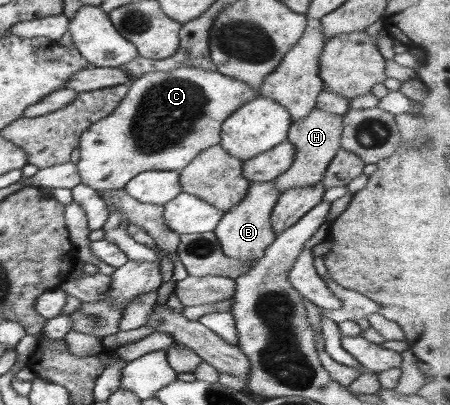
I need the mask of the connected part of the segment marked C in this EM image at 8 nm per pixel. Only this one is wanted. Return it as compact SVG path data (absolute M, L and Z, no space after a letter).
M181 66L171 72L153 71L131 80L127 94L117 108L80 136L80 159L76 163L81 183L95 190L115 190L145 171L182 171L202 150L220 144L223 121L240 106L257 98L246 82L225 76L216 70Z

